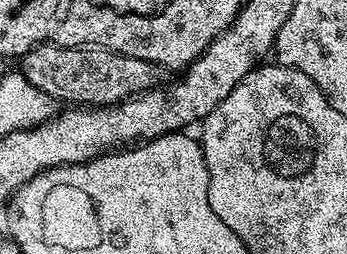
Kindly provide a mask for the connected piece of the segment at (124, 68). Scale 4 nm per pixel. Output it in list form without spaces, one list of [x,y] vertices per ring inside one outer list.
[[[41,43],[23,55],[22,63],[26,81],[41,87],[51,99],[66,103],[64,105],[87,105],[92,109],[125,103],[135,95],[155,91],[166,79],[165,68],[157,63],[91,45],[59,47],[53,43]]]

